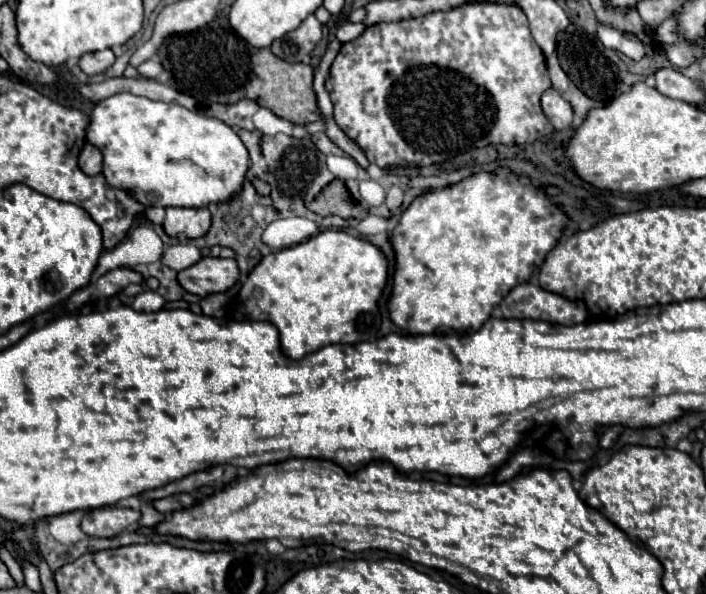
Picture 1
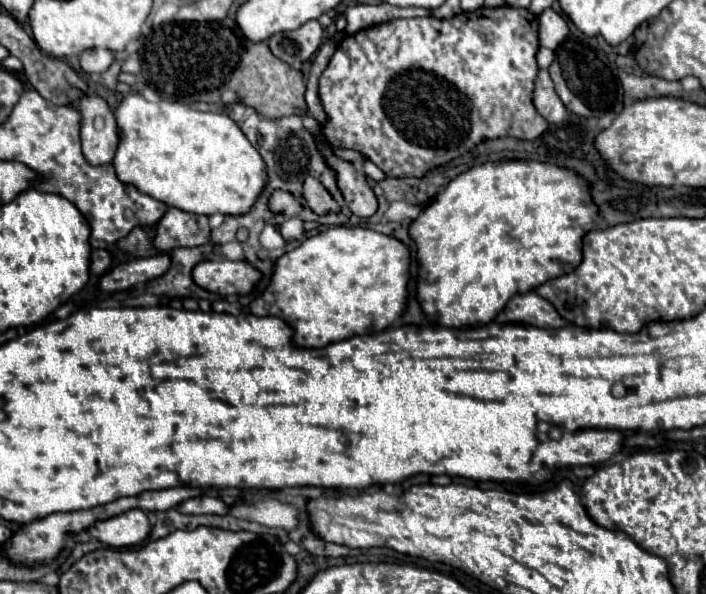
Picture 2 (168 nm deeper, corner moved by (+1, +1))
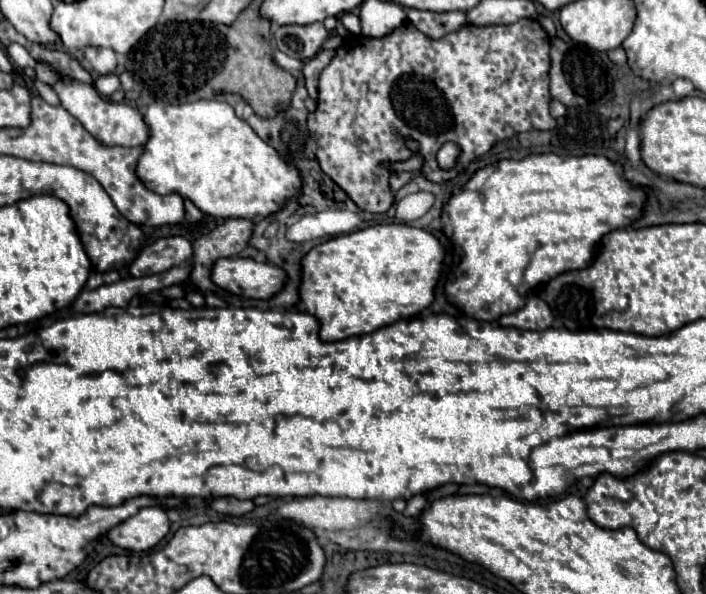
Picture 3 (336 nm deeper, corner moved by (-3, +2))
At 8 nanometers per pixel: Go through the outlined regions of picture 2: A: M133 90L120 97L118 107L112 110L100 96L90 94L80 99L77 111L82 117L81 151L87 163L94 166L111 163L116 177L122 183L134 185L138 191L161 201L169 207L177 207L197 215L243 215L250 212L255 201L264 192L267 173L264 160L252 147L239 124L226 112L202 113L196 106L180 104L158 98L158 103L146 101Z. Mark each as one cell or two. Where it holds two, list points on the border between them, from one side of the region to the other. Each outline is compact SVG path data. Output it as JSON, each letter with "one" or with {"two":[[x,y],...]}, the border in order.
{"A":{"two":[[113,110],[115,126],[118,132],[118,142],[111,162]]}}

